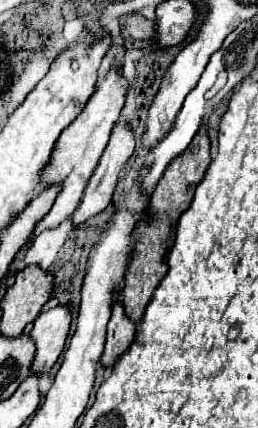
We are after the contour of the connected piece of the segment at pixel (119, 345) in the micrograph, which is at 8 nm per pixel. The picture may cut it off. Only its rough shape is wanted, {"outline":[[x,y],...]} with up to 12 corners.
{"outline":[[118,295],[106,327],[102,353],[110,367],[130,347],[136,325]]}

